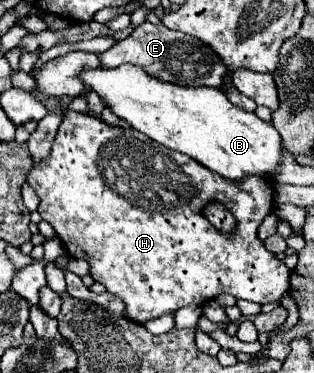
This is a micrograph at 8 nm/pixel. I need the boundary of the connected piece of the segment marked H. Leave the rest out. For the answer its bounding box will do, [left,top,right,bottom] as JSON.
[28,110,290,324]

